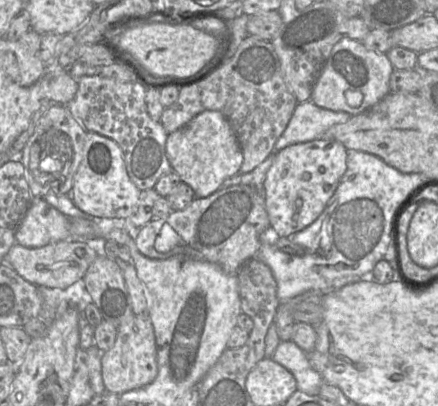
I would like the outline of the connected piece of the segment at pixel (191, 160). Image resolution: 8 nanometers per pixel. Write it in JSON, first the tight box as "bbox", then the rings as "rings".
{"bbox":[166,111,243,198],"rings":[[[204,111],[194,117],[181,129],[168,134],[166,155],[172,170],[177,173],[184,184],[195,192],[196,198],[206,198],[221,189],[222,183],[236,176],[243,163],[243,153],[237,137],[226,117],[218,111]]]}

